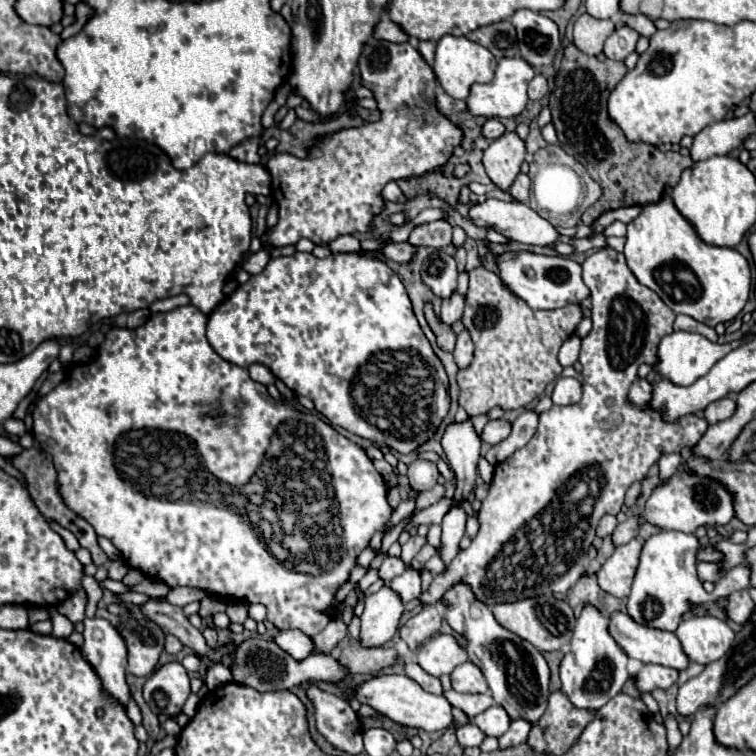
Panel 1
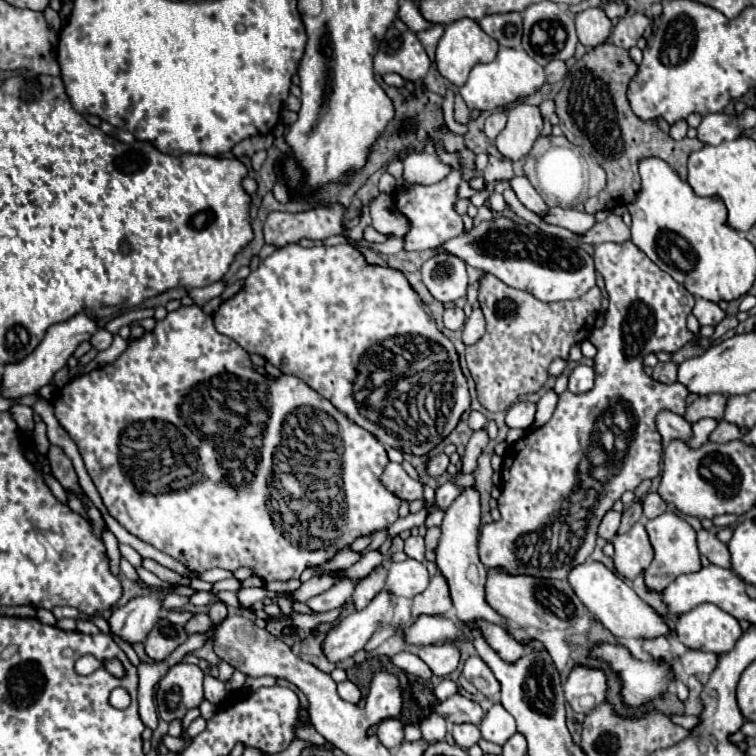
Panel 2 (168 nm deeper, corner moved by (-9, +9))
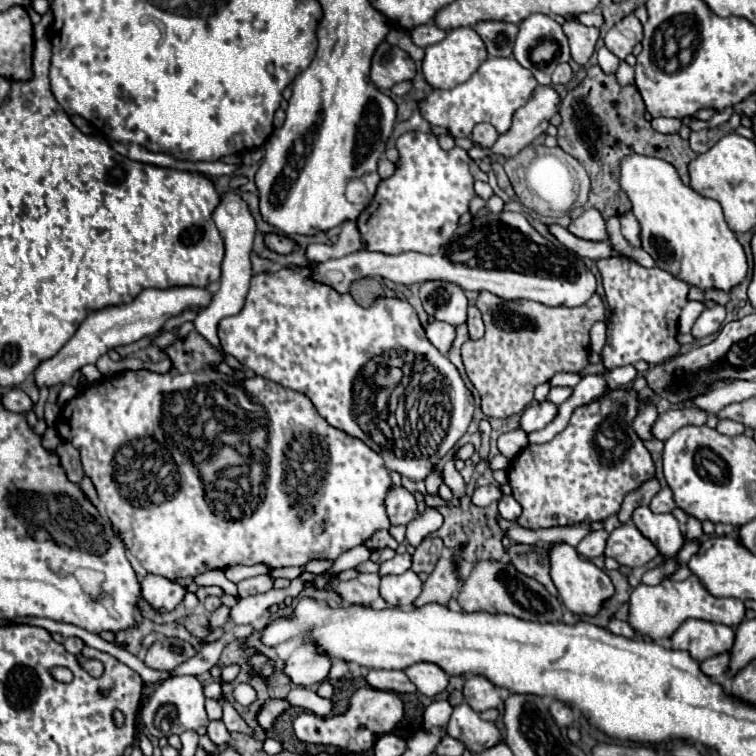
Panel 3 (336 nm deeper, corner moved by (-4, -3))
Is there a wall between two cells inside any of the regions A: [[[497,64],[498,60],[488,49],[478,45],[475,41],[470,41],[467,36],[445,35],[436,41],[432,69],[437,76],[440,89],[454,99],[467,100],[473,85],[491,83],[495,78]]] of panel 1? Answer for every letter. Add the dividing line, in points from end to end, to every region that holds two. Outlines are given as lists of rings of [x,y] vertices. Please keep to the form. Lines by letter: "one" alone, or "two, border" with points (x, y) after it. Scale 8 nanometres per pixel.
A: one

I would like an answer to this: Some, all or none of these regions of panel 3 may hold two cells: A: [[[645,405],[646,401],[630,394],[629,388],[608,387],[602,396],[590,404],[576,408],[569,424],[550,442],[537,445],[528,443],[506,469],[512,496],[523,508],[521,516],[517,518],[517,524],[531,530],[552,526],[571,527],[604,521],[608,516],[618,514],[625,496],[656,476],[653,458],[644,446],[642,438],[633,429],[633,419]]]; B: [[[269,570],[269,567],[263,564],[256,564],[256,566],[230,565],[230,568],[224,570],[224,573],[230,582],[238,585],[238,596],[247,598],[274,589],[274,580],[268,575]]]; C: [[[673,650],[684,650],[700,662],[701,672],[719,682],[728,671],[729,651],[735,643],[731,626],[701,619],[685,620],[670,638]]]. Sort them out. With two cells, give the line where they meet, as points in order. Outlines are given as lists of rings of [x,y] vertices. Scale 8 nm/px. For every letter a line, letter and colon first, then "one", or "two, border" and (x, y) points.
A: one
B: two, border (267, 573), (244, 578), (238, 585)
C: two, border (727, 653), (721, 652), (717, 655), (712, 655), (700, 663)

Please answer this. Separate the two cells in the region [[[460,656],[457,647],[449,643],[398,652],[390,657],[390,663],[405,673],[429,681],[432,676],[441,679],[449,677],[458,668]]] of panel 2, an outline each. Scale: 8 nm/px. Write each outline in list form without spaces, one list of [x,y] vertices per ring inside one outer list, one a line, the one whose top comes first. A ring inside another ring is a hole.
[[[452,643],[442,645],[420,646],[414,648],[415,654],[426,663],[433,676],[447,678],[459,665],[460,652]]]
[[[414,651],[398,652],[398,654],[395,654],[392,658],[390,657],[390,663],[405,673],[408,672],[408,674],[424,681],[429,681],[433,676],[430,668],[426,667],[426,663],[423,663]]]

